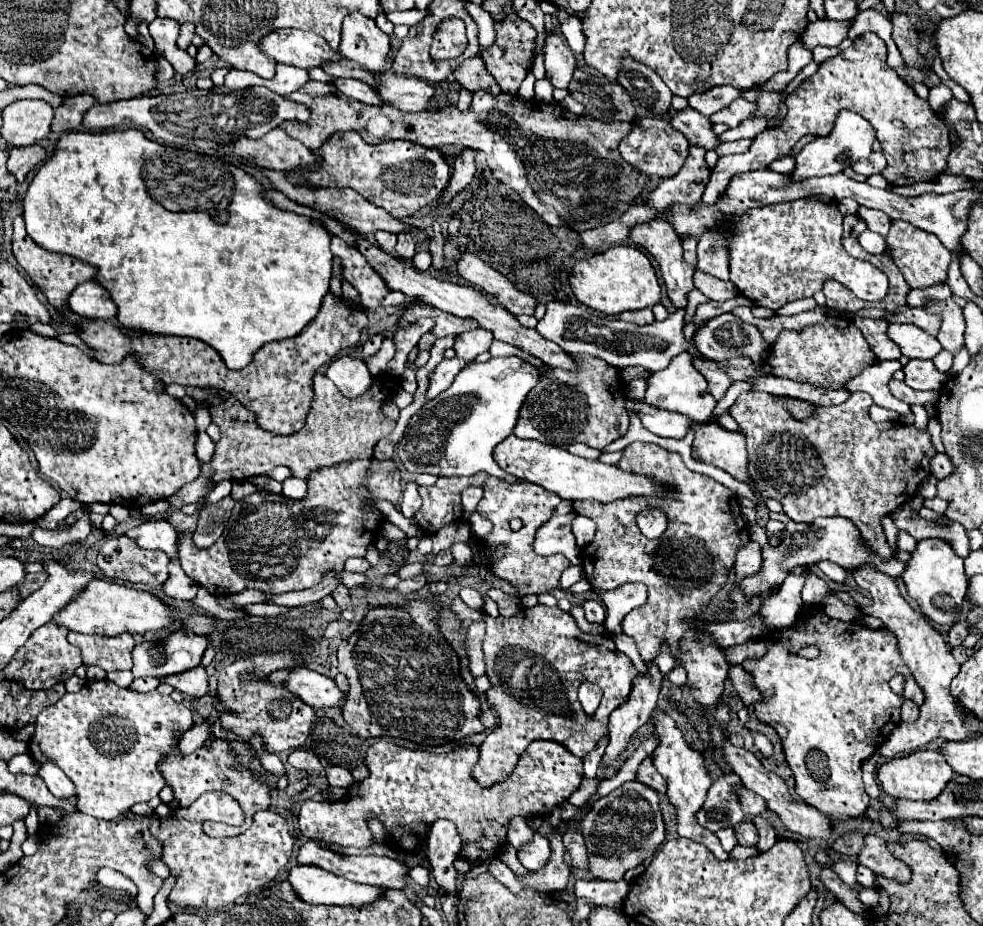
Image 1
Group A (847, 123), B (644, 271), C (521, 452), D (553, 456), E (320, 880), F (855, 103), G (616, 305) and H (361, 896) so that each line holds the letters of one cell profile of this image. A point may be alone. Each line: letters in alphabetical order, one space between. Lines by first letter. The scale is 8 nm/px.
A
B G
C D
E H
F

